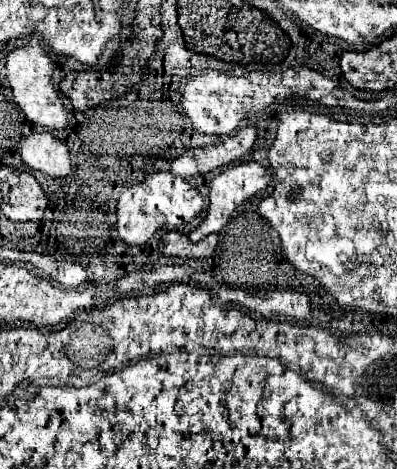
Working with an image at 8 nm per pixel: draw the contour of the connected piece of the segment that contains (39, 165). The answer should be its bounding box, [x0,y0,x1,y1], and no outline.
[20,131,72,177]

